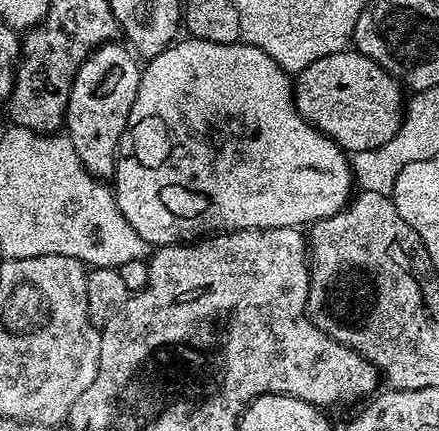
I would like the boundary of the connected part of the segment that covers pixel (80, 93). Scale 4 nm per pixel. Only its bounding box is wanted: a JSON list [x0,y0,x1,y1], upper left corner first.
[64,43,141,179]

